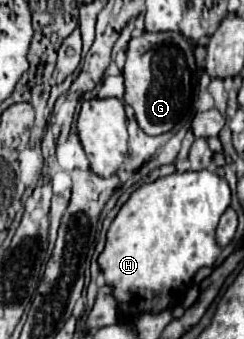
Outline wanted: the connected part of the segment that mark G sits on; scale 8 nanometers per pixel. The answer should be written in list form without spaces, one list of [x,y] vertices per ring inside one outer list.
[[[178,31],[166,33],[142,33],[132,39],[126,51],[124,65],[126,93],[124,101],[134,107],[138,125],[148,135],[160,135],[170,131],[186,113],[190,113],[198,95],[198,73],[194,61],[194,47]]]

